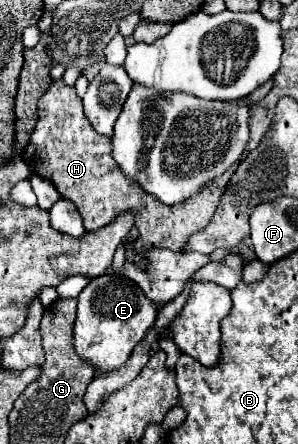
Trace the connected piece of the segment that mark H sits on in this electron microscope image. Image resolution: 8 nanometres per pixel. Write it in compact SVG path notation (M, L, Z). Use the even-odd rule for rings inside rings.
M81 74L73 86L59 82L53 82L49 90L41 96L37 104L37 126L31 132L29 146L25 148L23 160L27 160L29 168L43 176L45 180L53 182L55 188L63 194L63 198L75 202L79 214L83 216L85 228L97 230L107 224L111 224L119 214L131 212L135 216L135 228L139 230L139 236L133 242L125 244L127 260L135 262L139 268L147 268L147 256L153 248L167 248L173 252L183 252L185 244L189 242L189 236L205 228L209 220L213 218L213 212L221 204L221 196L229 184L231 174L235 172L237 164L231 166L221 178L217 178L213 184L207 184L201 194L191 198L183 206L165 206L151 194L147 194L143 188L139 188L135 182L131 182L127 176L121 174L119 166L115 164L111 156L111 138L101 136L95 132L83 114L81 98L89 86L89 80Z

